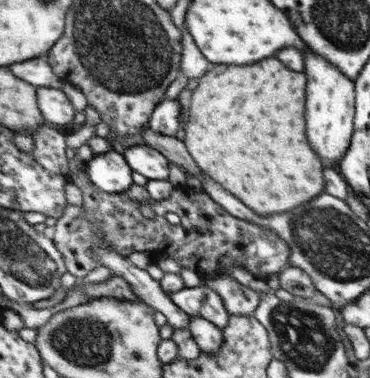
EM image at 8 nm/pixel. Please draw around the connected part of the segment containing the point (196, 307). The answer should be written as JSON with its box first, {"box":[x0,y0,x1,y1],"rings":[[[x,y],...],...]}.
{"box":[167,284,229,329],"rings":[[[199,284],[194,288],[184,287],[178,292],[167,295],[187,316],[204,317],[220,329],[224,328],[228,322],[229,314],[223,307],[221,298],[212,290],[210,285]]]}

